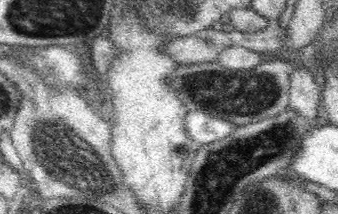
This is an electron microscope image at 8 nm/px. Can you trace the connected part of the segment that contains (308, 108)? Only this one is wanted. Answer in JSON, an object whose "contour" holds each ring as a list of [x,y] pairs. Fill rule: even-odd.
{"contour":[[[296,66],[290,74],[289,108],[304,118],[316,118],[321,106],[322,88],[314,81],[312,69]]]}

